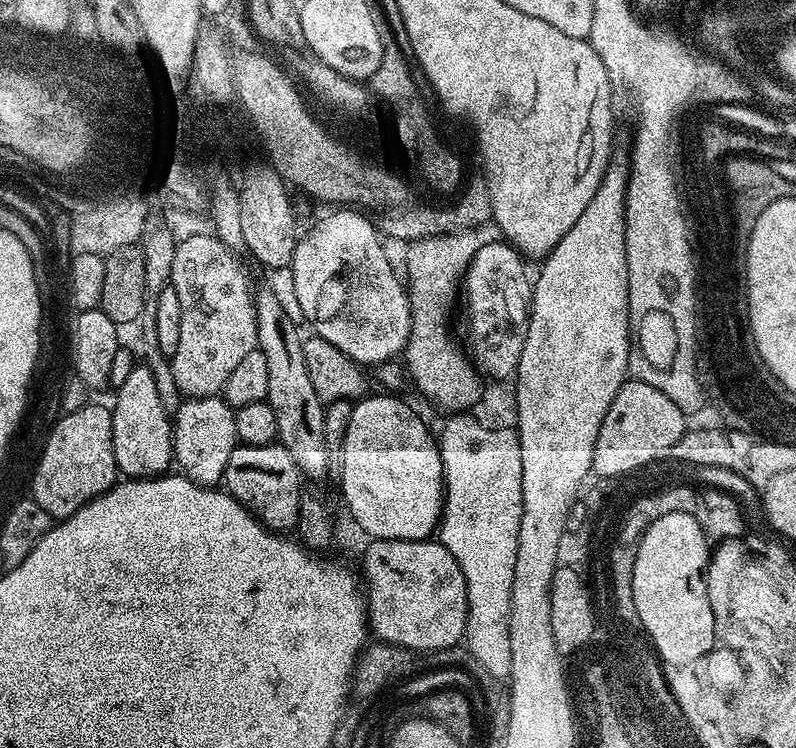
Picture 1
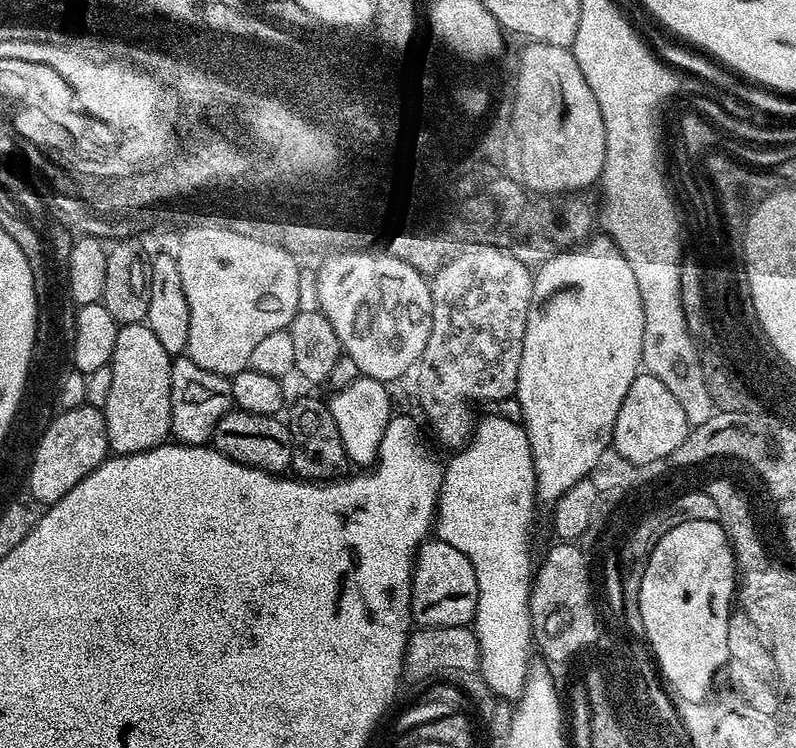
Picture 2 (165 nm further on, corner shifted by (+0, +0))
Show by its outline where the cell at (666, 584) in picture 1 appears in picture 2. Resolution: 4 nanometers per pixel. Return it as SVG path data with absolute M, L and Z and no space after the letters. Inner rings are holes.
M682 522L674 526L654 546L642 574L642 619L648 623L650 643L656 644L660 663L656 666L659 675L665 681L674 676L688 676L688 696L704 696L716 664L724 660L724 612L728 612L728 588L738 587L738 569L736 556L732 551L732 541L725 534L723 527L710 522ZM662 660L670 664L662 666ZM688 660L688 666L682 666ZM682 672L682 674L674 674Z

